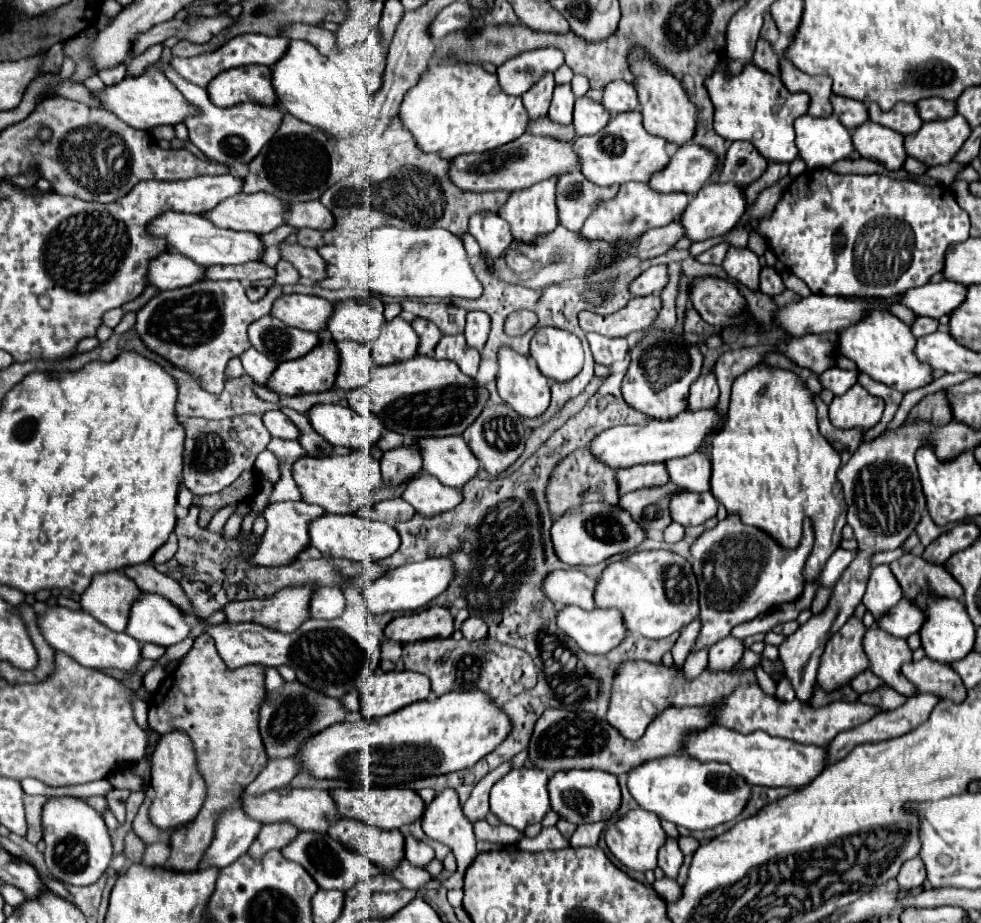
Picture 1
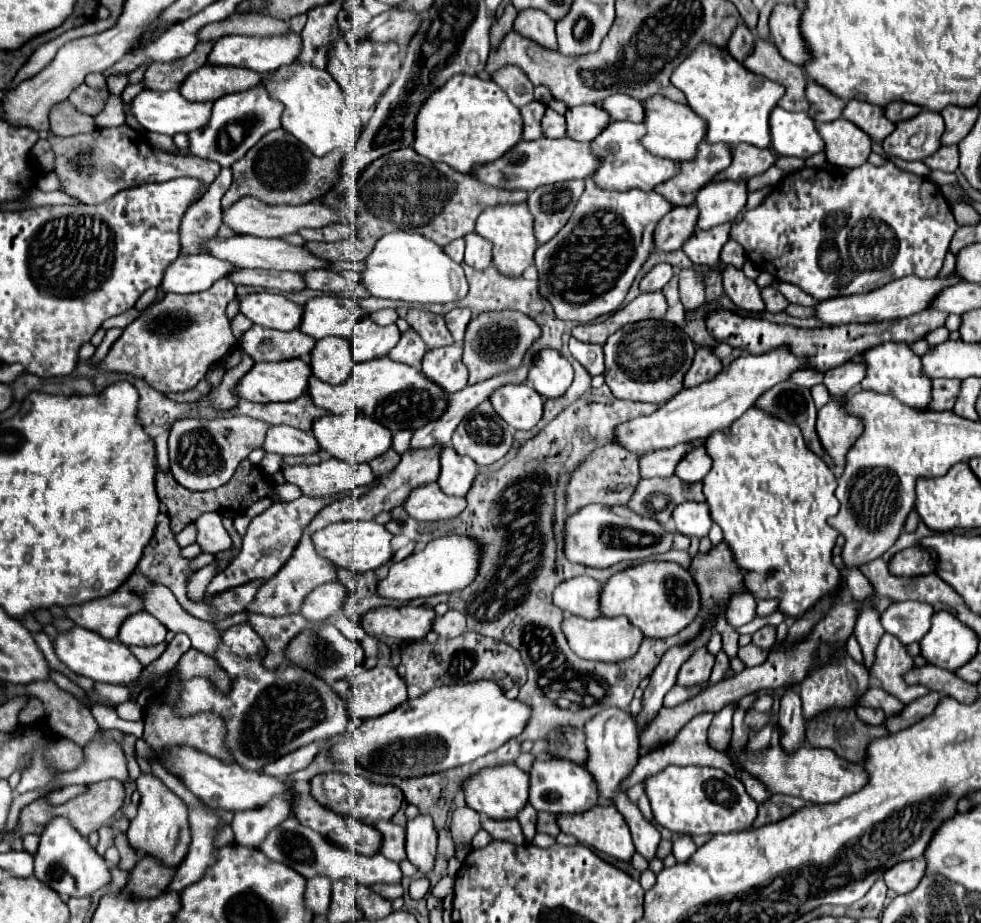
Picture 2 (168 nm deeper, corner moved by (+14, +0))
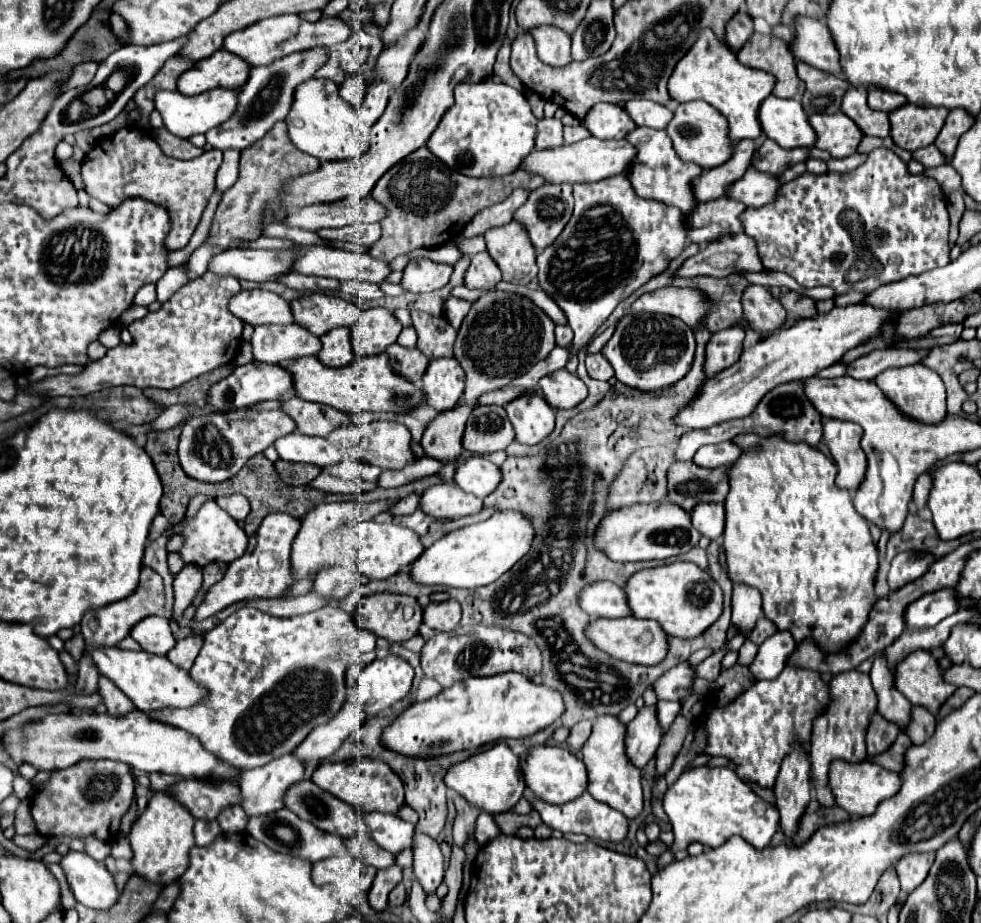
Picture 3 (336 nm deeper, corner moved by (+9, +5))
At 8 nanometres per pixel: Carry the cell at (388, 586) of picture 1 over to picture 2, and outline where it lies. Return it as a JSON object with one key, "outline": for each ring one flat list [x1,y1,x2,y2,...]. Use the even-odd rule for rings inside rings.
{"outline":[[444,536,428,542,422,550,410,554,402,562,394,562,390,566,390,574,378,582,376,594,388,600,408,602,414,598,428,598,434,594,454,592,470,584,470,580,474,580,476,570,478,570,478,542,468,540,464,536]]}

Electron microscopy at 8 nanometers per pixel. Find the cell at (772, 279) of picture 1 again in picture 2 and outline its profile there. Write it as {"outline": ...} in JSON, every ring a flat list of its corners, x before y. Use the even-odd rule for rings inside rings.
{"outline":[[766,286,760,292,762,292,762,300,766,304,766,310,770,310,770,312,782,312,788,306,788,300,776,288]]}

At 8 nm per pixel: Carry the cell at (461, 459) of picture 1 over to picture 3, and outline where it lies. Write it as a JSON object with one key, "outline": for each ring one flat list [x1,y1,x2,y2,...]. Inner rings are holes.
{"outline":[[471,457,467,459,455,475,455,483,467,491,473,493,475,497,487,497,491,495,499,483,503,481,503,473,499,465,493,465,491,461,483,457]]}

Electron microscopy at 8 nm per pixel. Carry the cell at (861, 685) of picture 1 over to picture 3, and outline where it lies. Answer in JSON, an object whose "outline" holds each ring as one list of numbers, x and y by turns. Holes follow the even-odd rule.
{"outline":[[913,707,911,727,907,727,907,735,915,745,921,745,935,733,935,725,937,725,937,719,931,713,927,713,923,707]]}

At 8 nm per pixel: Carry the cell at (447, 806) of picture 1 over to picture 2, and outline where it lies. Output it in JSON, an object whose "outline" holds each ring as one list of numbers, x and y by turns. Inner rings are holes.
{"outline":[[420,814,406,824,406,854,408,860,420,870,420,874,428,874,434,866,438,844,438,830,434,826,432,816]]}

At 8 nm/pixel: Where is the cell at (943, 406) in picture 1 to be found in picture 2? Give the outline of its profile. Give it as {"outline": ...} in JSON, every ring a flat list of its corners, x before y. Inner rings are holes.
{"outline":[[936,378,932,380,932,402,928,404,930,410,952,410,954,400,958,396,960,380,950,378]]}

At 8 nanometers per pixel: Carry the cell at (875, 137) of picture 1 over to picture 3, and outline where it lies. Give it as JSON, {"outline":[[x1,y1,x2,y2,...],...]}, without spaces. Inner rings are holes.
{"outline":[[841,111,835,115,811,115,809,123,817,133,815,147,829,151,835,159,853,155,863,137,859,127]]}

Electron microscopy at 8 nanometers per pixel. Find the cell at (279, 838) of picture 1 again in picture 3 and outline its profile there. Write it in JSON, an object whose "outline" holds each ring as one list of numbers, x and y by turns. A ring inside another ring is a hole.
{"outline":[[291,753,263,765,261,769,243,771,241,807,245,813,253,817,283,809,283,795,287,787,303,781,303,767,305,763]]}

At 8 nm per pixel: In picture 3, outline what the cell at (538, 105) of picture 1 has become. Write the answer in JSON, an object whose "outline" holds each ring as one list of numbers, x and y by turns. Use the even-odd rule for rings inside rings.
{"outline":[[541,119,537,123,537,139,535,139,535,149,555,149,563,145,563,125,559,119]]}

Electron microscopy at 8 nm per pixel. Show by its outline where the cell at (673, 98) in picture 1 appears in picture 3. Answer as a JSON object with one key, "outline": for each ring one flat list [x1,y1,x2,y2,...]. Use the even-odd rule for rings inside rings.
{"outline":[[703,101,681,103,675,109,675,115,667,127,667,135,671,137,675,151,683,161,697,163,703,169,719,167,725,161,729,161,729,157,733,155,735,141,731,141,731,137,729,137,727,119,723,119,723,115,719,115,719,111,715,111,709,103,703,103]]}

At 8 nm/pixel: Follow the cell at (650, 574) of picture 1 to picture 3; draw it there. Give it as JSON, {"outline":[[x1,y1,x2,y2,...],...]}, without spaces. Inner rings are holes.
{"outline":[[677,561,669,565,659,565,653,569,637,571,627,587,627,599,635,617,655,619,661,623,663,631,671,637,693,639,709,629,723,613,723,591,713,581,713,577,689,561]]}

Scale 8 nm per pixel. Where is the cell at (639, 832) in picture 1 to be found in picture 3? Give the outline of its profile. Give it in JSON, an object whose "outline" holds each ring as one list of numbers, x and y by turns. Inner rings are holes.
{"outline":[[583,793,581,797,569,801,569,803,563,803,563,805,551,805,551,803,545,803,543,799,535,797,535,795,527,795,527,801,531,803,531,807,541,815,543,823,547,823,551,829,557,829,561,833,583,833,591,839,601,839,601,841,621,841,625,839,627,835,627,819,625,815,619,815,619,811,607,807,607,805,601,805,601,803,595,803,595,799,591,799,589,793]]}

